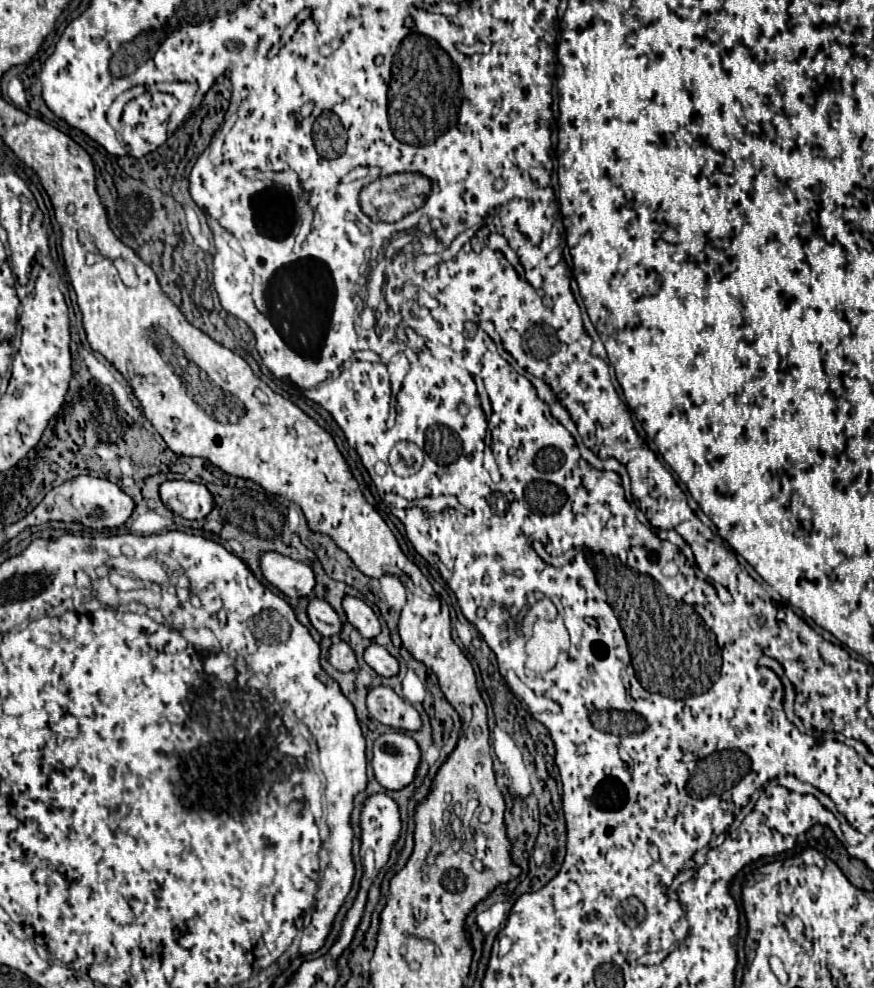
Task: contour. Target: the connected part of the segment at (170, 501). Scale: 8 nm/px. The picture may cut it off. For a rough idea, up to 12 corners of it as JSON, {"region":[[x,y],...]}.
{"region":[[163,482],[159,492],[173,514],[205,520],[215,508],[207,486]]}

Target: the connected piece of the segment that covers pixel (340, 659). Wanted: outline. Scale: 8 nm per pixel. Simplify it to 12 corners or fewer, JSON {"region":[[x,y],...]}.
{"region":[[335,642],[329,662],[339,672],[351,672],[357,656],[345,642]]}

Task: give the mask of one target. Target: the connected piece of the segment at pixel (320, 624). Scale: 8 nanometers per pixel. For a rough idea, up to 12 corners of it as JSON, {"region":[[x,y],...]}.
{"region":[[313,598],[307,614],[313,628],[331,638],[343,622],[325,600]]}

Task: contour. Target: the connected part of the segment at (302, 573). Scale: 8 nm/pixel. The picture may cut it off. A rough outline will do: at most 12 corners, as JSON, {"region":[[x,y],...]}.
{"region":[[261,556],[263,576],[289,598],[311,596],[311,566],[289,556]]}

